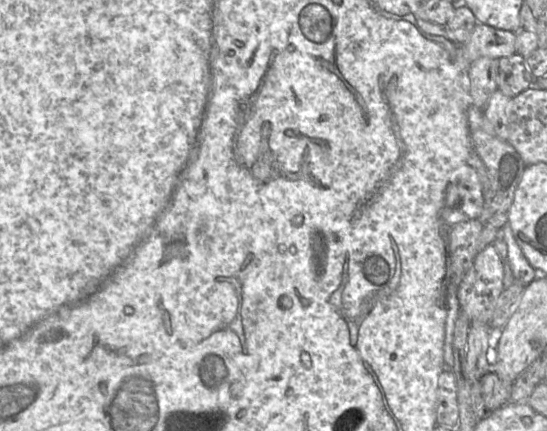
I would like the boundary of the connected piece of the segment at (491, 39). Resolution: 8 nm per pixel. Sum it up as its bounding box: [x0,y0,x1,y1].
[462,23,516,64]

